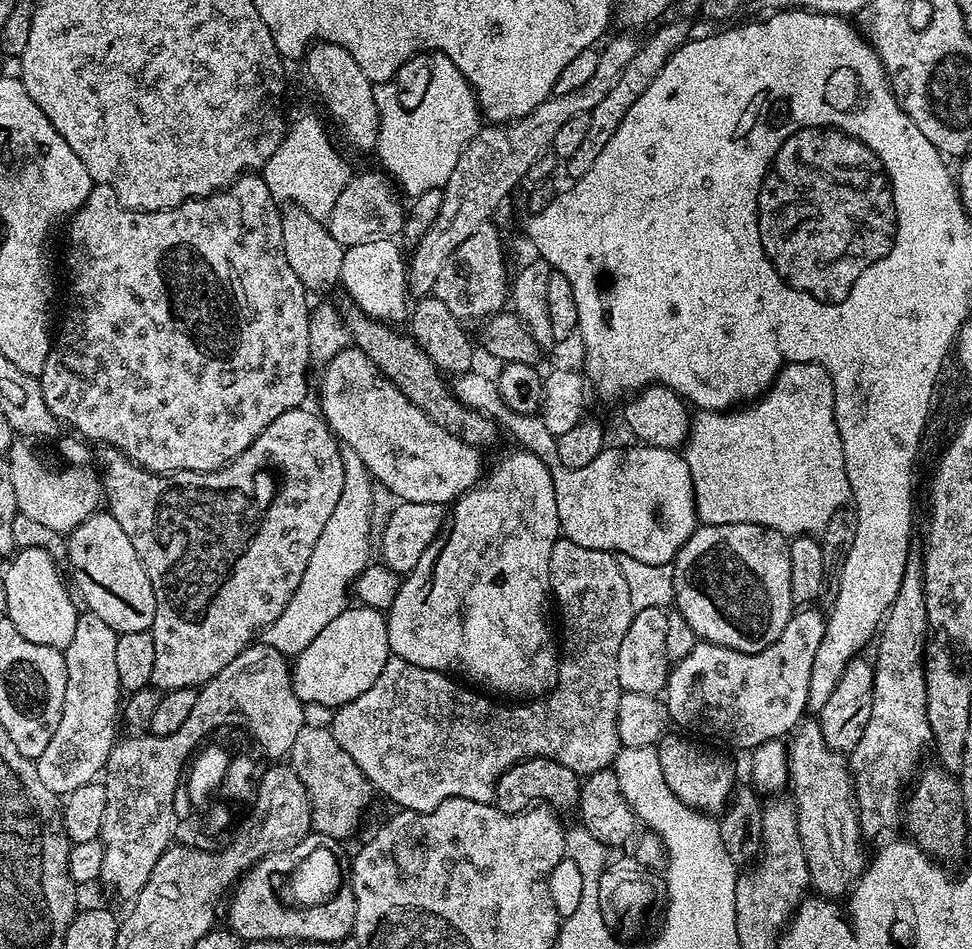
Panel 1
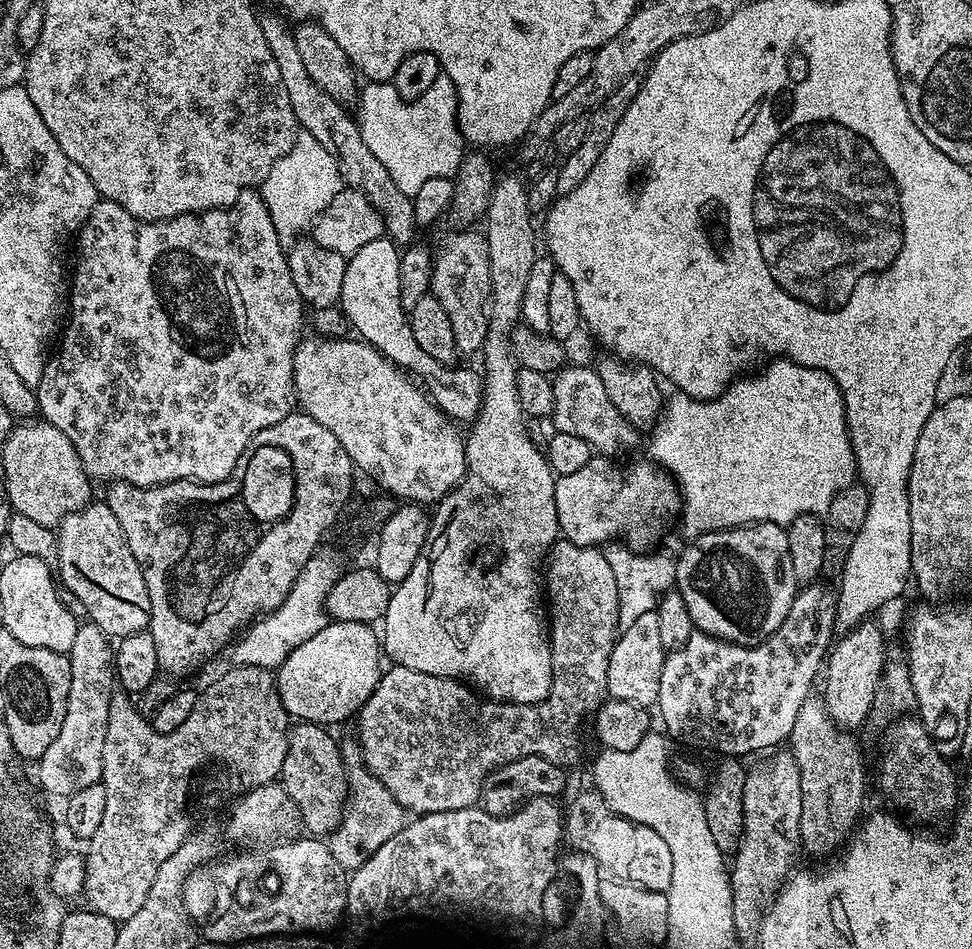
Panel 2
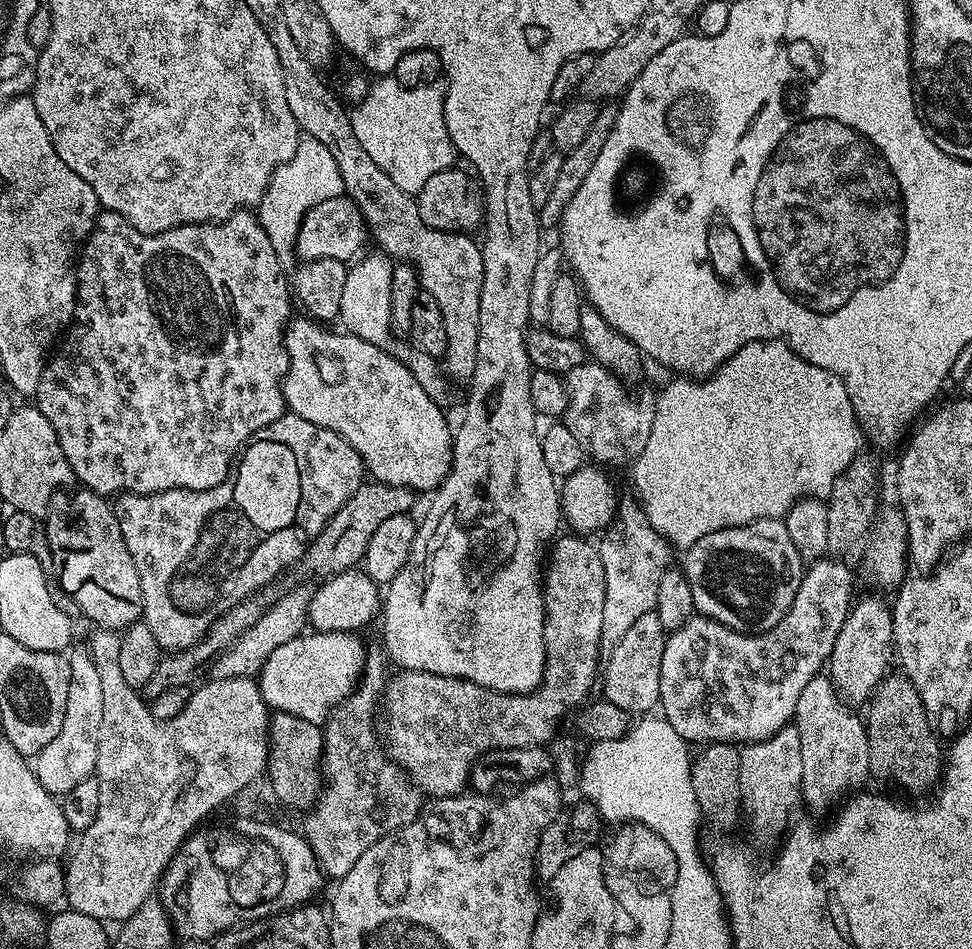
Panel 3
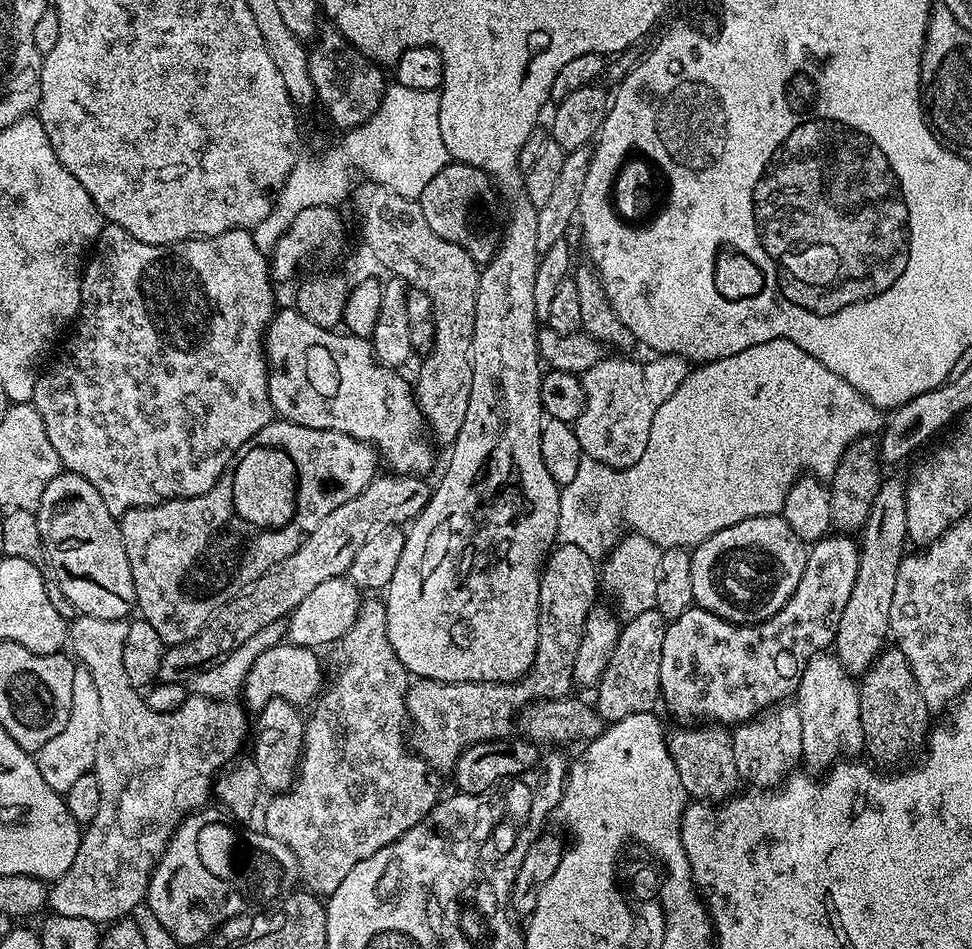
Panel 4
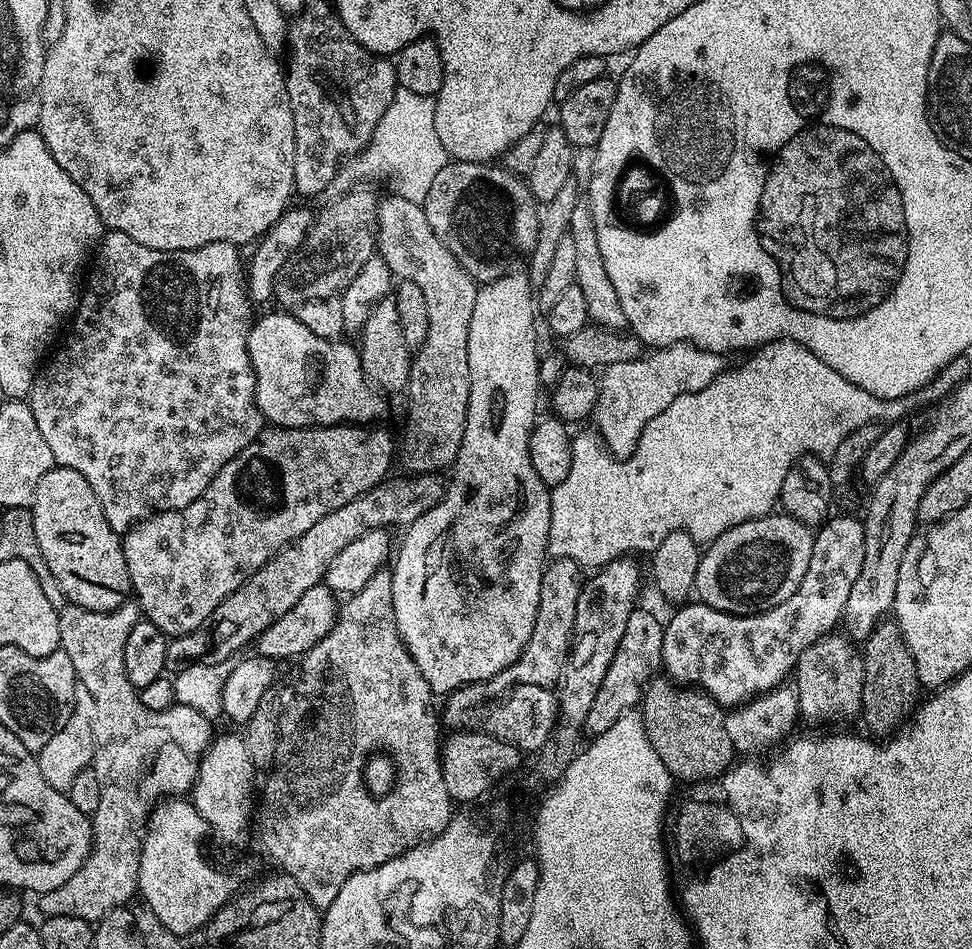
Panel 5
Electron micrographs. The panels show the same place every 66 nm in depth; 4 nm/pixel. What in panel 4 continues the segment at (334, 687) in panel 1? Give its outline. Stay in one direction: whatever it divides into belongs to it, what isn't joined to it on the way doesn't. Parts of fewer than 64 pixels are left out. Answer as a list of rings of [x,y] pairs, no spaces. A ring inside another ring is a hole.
[[[287,642],[275,644],[263,651],[254,660],[254,665],[244,679],[242,698],[245,705],[256,712],[272,699],[290,701],[294,706],[311,705],[326,683],[326,672],[324,676],[323,670],[320,669],[320,660],[316,656],[319,655],[313,649],[299,648],[297,644]]]

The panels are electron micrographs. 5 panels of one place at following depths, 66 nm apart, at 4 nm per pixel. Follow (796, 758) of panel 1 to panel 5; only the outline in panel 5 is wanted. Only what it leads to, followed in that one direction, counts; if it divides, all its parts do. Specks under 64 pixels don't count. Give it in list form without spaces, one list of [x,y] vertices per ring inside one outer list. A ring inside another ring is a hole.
[[[836,635],[818,638],[796,663],[794,681],[798,688],[799,715],[803,719],[840,720],[843,716],[860,712],[864,657],[861,649],[847,635]]]

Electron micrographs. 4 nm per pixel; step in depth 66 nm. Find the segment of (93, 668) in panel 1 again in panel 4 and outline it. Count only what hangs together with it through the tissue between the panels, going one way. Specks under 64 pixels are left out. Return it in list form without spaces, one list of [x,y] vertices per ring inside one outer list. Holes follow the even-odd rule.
[[[77,666],[74,670],[74,687],[70,697],[70,718],[66,718],[62,734],[54,734],[54,738],[50,738],[50,742],[46,742],[46,746],[42,746],[34,756],[38,770],[46,786],[50,786],[50,790],[67,794],[70,786],[74,786],[74,782],[78,782],[82,774],[93,771],[101,730],[102,709],[94,678],[90,678],[90,670]]]

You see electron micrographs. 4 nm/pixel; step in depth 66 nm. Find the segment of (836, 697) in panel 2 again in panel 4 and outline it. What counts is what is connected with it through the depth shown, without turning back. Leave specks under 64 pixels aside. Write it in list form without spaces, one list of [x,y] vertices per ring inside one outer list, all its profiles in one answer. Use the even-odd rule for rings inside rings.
[[[881,479],[874,506],[870,506],[868,523],[858,540],[858,578],[854,578],[854,590],[850,590],[846,610],[842,610],[842,622],[838,622],[834,645],[834,654],[839,657],[844,669],[853,674],[868,671],[868,667],[876,661],[876,655],[884,651],[890,636],[890,598],[894,598],[894,582],[898,582],[898,566],[906,555],[904,544],[908,540],[905,487],[903,479]]]

